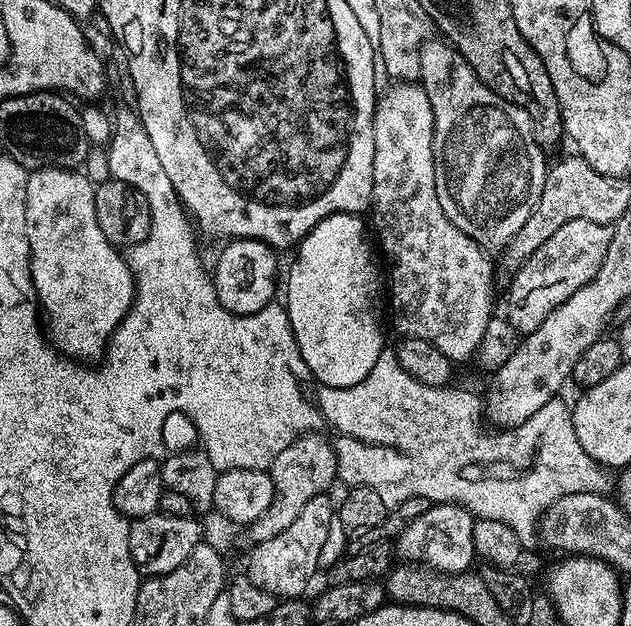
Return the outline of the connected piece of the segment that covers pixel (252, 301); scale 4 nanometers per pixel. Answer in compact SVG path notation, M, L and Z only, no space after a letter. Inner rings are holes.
M239 238L233 239L224 248L224 253L216 260L216 272L214 268L214 279L216 281L216 293L222 302L222 306L228 312L233 312L236 316L251 316L263 313L268 305L273 303L275 294L278 292L278 284L276 288L276 256L269 245L263 240L242 240Z

